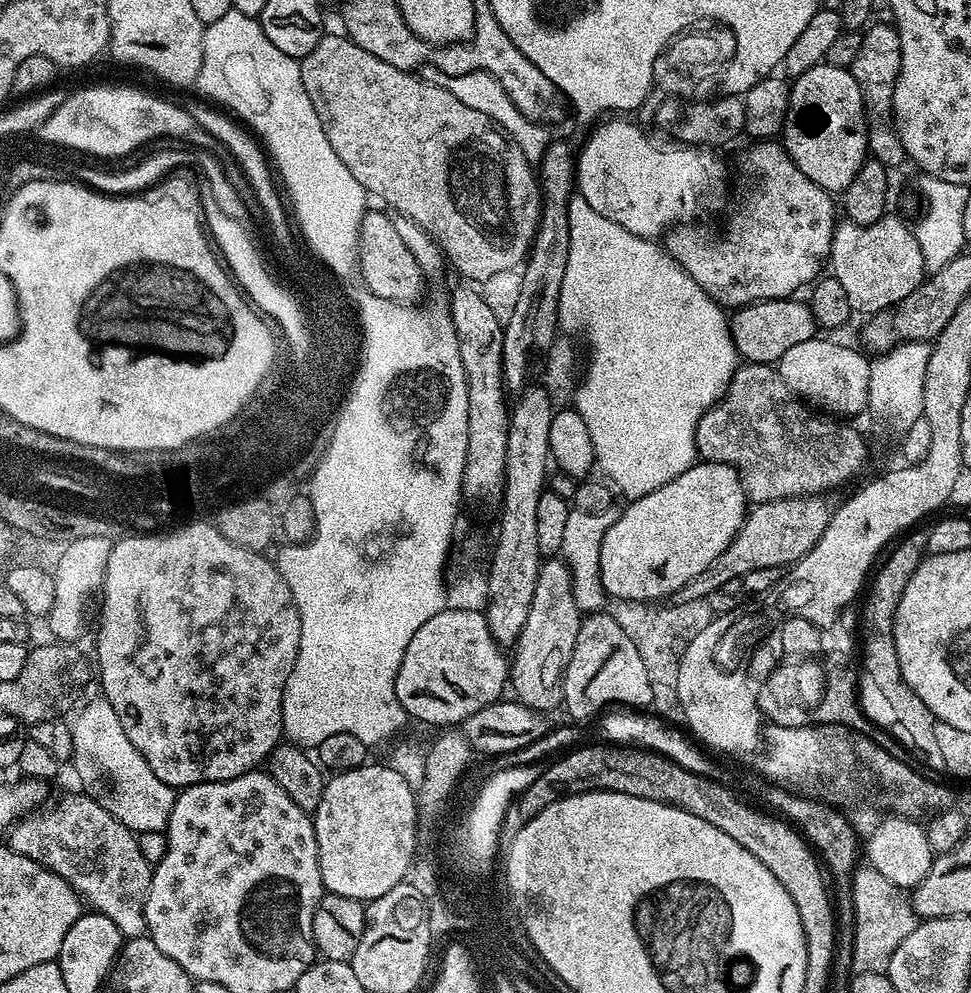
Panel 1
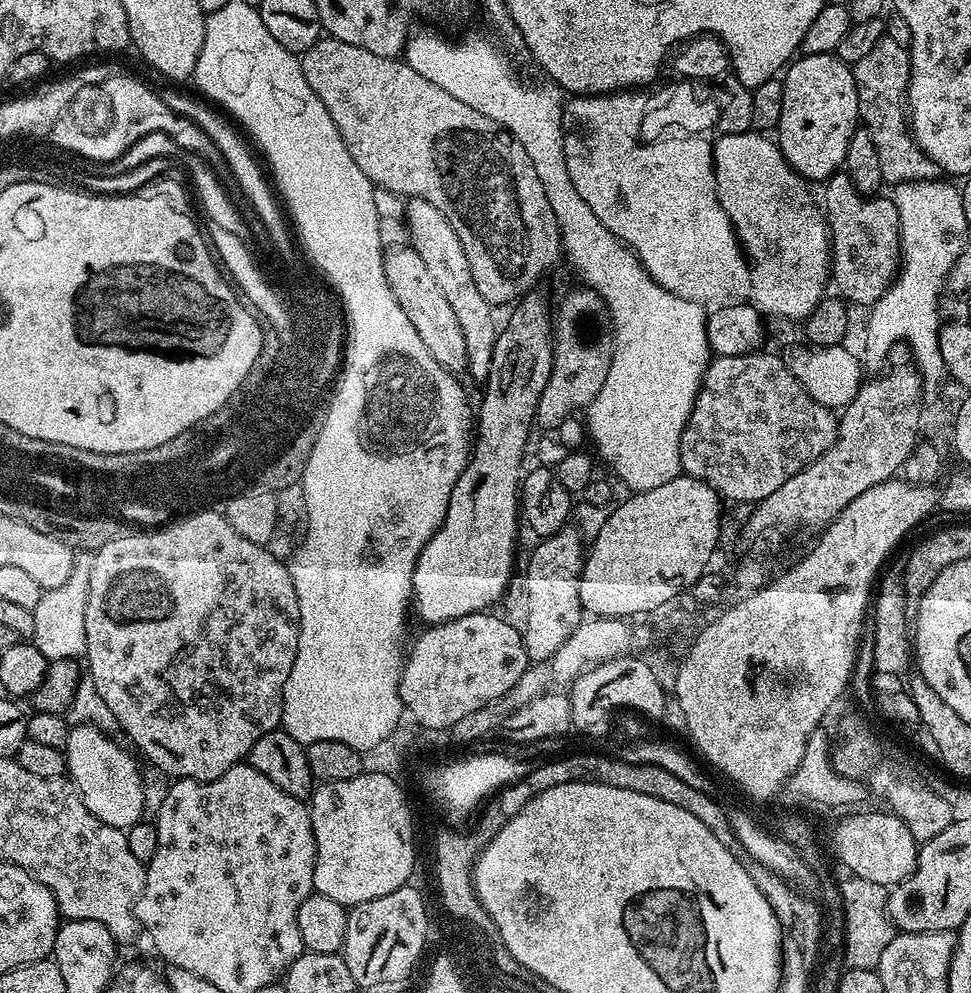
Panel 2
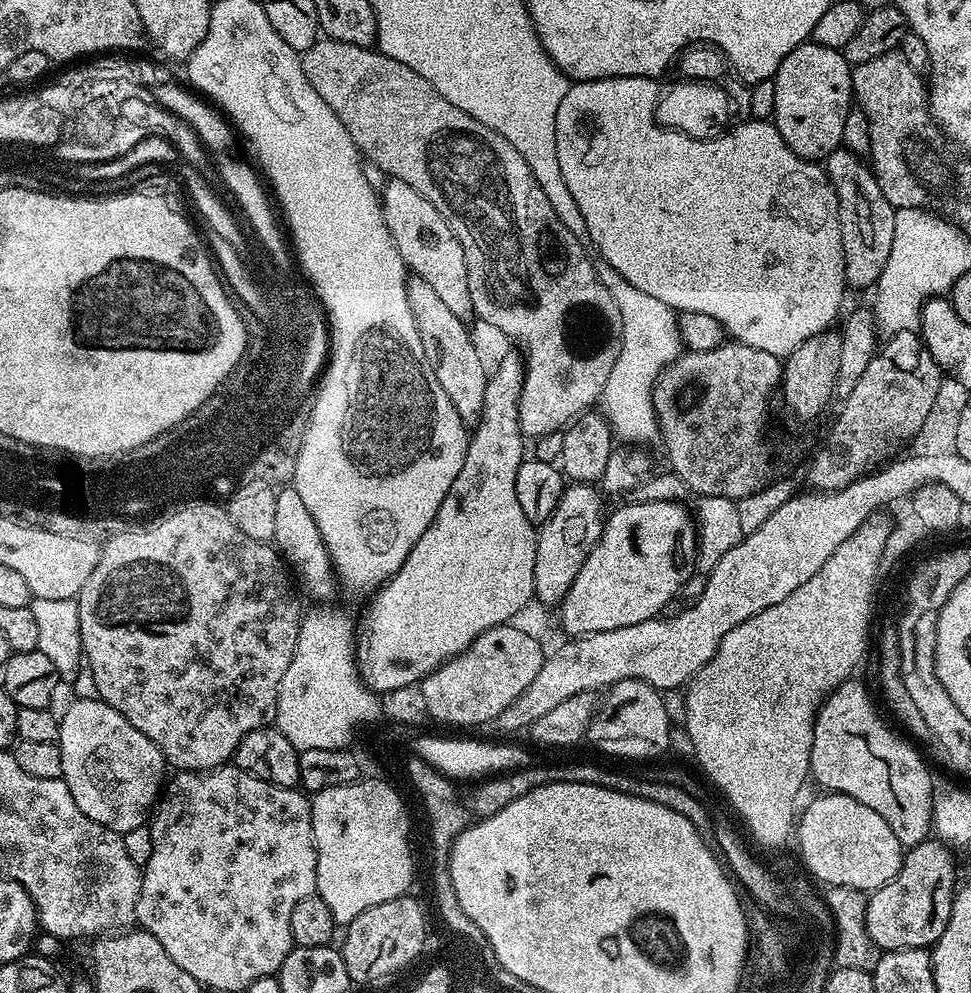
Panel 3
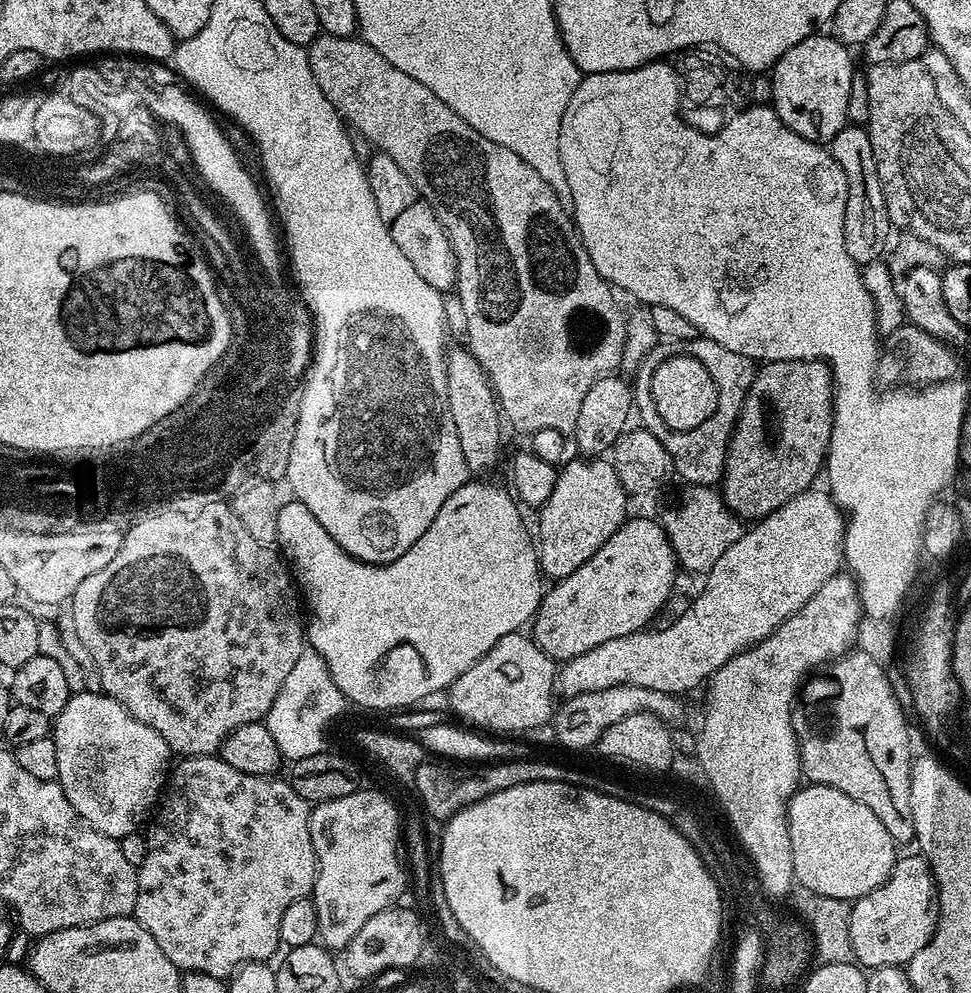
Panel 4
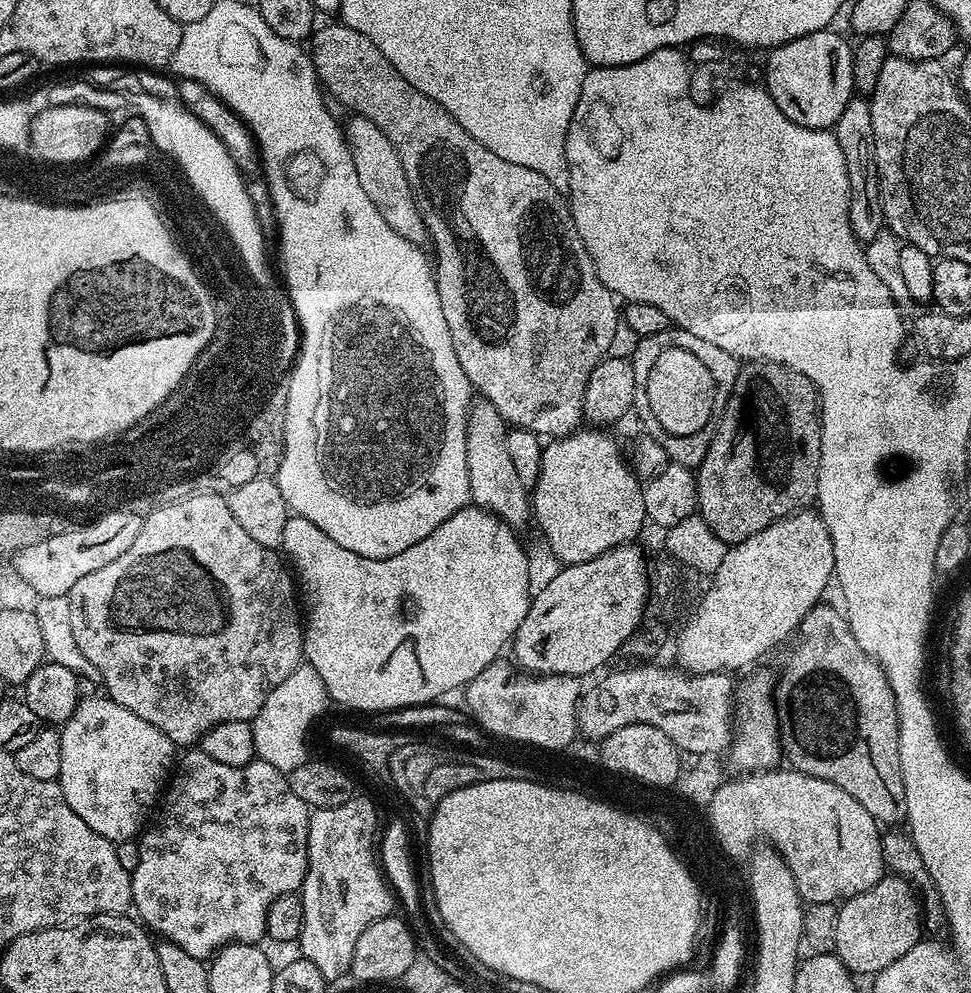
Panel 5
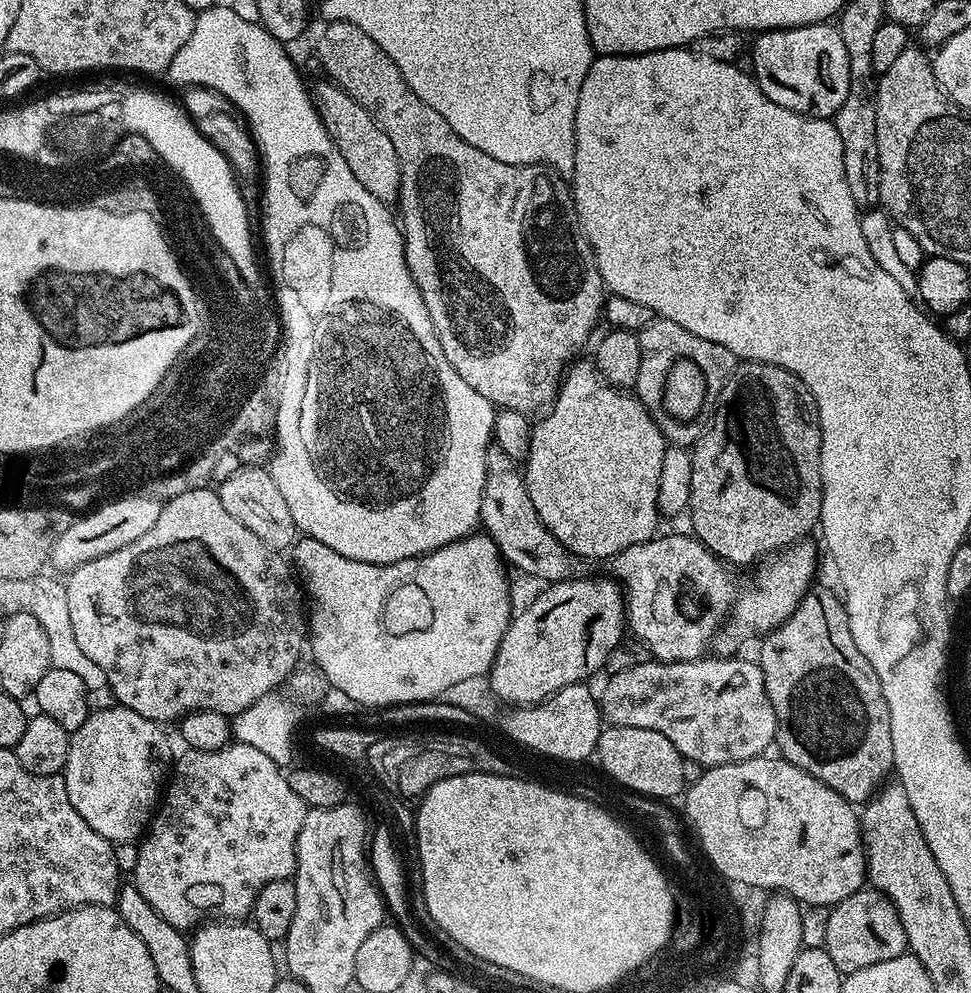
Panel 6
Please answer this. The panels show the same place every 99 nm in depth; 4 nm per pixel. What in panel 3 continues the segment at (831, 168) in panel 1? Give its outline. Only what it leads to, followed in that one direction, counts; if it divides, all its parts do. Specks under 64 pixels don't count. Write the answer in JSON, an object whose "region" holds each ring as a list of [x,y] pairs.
{"region":[[[805,42],[786,54],[774,79],[772,116],[786,146],[804,160],[823,161],[844,143],[846,118],[854,100],[848,59],[843,51]]]}

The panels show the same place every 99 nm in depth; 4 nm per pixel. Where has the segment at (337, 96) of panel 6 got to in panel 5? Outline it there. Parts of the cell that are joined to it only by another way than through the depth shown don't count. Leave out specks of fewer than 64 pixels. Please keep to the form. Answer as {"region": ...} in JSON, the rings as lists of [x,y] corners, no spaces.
{"region":[[[353,115],[349,124],[343,125],[344,140],[348,143],[350,154],[354,158],[354,170],[358,173],[358,182],[362,182],[362,190],[370,197],[370,202],[378,206],[378,214],[386,218],[386,226],[394,230],[394,234],[402,234],[412,244],[423,245],[429,239],[426,217],[418,203],[417,193],[406,178],[406,170],[402,170],[402,162],[398,158],[398,150],[386,138],[384,131],[370,118]]]}

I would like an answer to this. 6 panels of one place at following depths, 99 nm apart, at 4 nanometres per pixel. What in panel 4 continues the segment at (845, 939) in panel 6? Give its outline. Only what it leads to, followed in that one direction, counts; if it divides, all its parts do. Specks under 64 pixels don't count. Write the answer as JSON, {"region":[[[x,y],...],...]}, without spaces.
{"region":[[[901,855],[882,886],[860,896],[850,910],[850,946],[855,963],[865,970],[906,966],[930,942],[940,917],[940,891],[923,855]]]}

